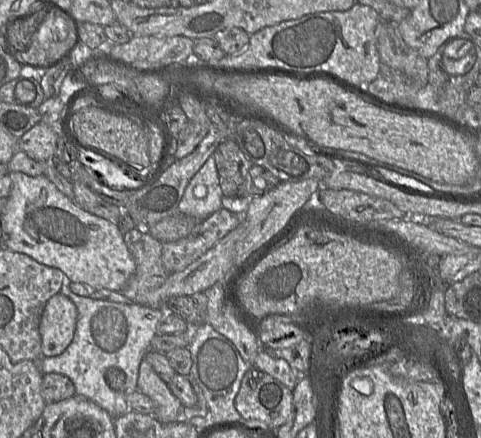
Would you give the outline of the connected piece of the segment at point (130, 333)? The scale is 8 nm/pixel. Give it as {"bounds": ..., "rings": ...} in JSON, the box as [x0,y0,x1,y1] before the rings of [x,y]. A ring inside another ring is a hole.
{"bounds":[41,275,165,419],"rings":[[[65,275],[59,293],[67,296],[77,308],[74,337],[60,355],[42,357],[41,372],[67,376],[73,382],[76,394],[98,404],[113,419],[125,415],[133,411],[126,397],[137,390],[140,363],[149,350],[152,338],[157,334],[157,327],[165,311],[136,303],[124,304],[79,296],[71,291],[70,283]],[[110,367],[117,367],[125,373],[123,392],[114,391],[108,386],[105,374]]]}

